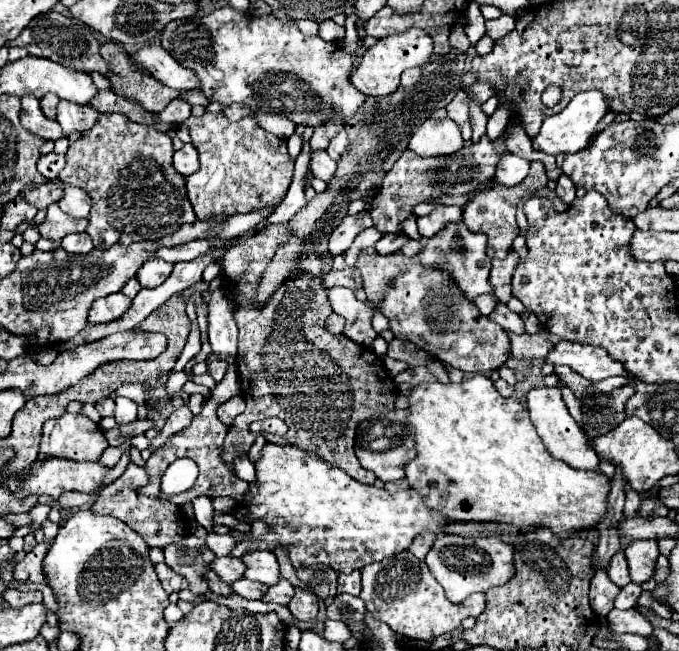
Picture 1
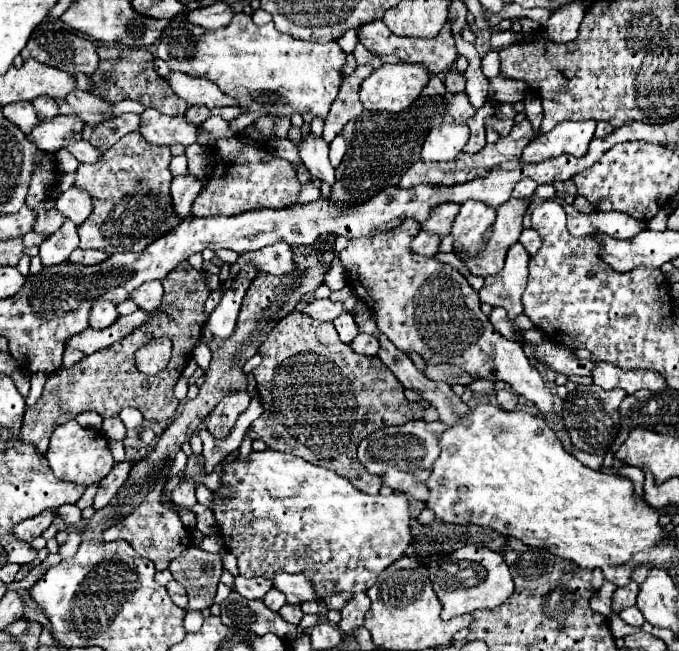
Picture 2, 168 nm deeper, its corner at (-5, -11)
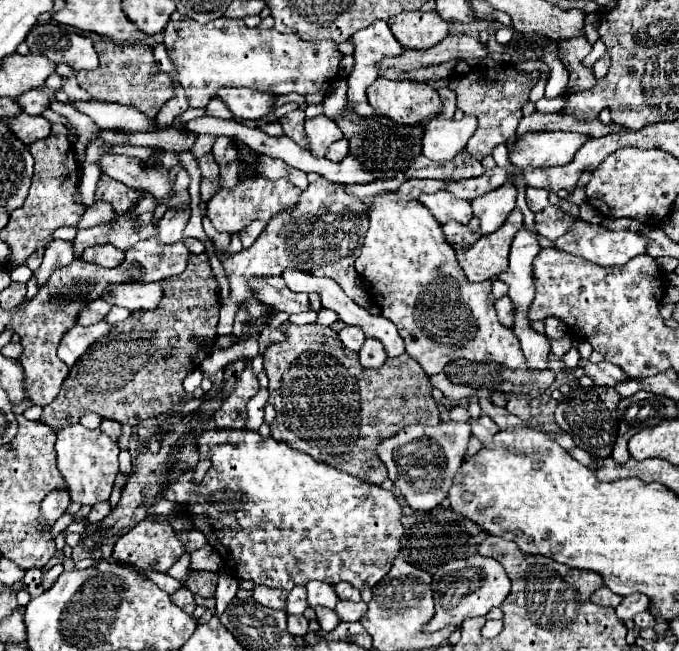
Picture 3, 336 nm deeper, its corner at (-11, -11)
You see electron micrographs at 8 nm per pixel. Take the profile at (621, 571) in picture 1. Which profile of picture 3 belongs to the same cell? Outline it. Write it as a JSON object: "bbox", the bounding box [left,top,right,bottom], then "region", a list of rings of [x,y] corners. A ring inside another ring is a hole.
{"bbox":[615,593,649,619],"region":[[[631,593],[631,595],[623,597],[621,605],[619,605],[615,611],[617,611],[617,617],[621,617],[621,619],[631,619],[631,617],[635,617],[637,613],[647,611],[647,607],[649,607],[649,597],[647,597],[647,595],[643,595],[643,593]]]}

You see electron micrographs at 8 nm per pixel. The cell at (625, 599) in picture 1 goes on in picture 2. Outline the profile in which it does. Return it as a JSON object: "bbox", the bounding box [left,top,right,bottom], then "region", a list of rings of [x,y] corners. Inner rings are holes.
{"bbox":[619,605,645,627],"region":[[[633,605],[633,607],[625,607],[625,611],[621,611],[621,613],[619,613],[619,617],[621,617],[625,623],[635,625],[635,627],[641,627],[641,625],[645,623],[643,613],[641,613],[635,605]]]}

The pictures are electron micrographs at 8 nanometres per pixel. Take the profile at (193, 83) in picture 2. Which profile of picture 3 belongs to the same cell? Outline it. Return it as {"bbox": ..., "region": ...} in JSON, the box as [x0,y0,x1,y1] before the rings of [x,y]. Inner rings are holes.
{"bbox":[217,87,277,119],"region":[[[221,87],[217,91],[217,97],[221,97],[227,107],[233,111],[237,119],[263,119],[273,109],[277,95],[267,95],[265,91],[251,91],[251,89],[233,89],[233,87]]]}

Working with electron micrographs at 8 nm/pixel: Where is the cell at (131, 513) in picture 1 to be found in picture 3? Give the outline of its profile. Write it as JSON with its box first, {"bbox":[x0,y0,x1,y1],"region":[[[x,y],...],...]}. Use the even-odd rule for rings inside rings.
{"bbox":[113,521,185,573],"region":[[[141,521],[137,523],[131,531],[127,531],[117,543],[115,543],[115,549],[113,549],[113,559],[121,561],[121,563],[127,563],[127,565],[133,565],[137,569],[143,569],[143,571],[161,571],[161,573],[167,573],[169,567],[185,553],[185,547],[183,543],[177,539],[175,535],[175,529],[167,523],[167,521]]]}

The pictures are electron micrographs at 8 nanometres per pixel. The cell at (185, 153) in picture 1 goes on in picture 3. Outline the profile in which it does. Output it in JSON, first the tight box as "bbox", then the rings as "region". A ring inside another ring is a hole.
{"bbox":[159,211,187,243],"region":[[[167,211],[163,219],[159,221],[159,243],[177,243],[183,239],[183,229],[187,225],[187,213],[177,213],[177,211]]]}

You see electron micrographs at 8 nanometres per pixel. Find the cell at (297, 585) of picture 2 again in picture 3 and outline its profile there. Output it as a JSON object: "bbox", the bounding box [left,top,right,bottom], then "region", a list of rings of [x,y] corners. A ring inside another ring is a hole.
{"bbox":[307,581,339,609],"region":[[[311,581],[307,583],[307,603],[313,605],[323,605],[333,609],[339,603],[339,597],[333,589],[333,585],[323,583],[323,581]]]}

